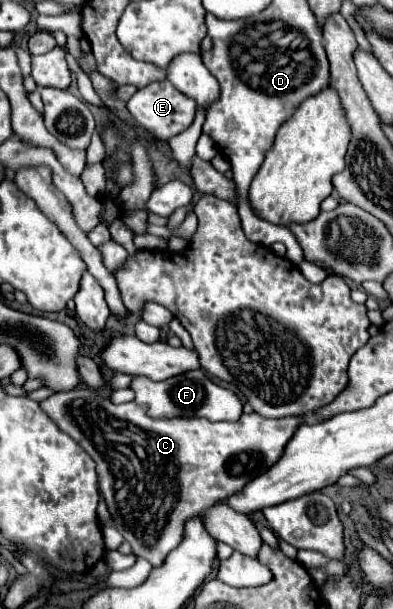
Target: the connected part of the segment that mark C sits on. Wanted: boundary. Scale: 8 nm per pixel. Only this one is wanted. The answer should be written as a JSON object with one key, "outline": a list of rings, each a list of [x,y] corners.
{"outline":[[[88,387],[60,391],[50,399],[40,403],[42,409],[58,423],[62,431],[74,437],[96,461],[98,483],[108,505],[112,525],[122,533],[122,537],[132,545],[132,553],[160,567],[168,553],[176,549],[184,537],[184,523],[200,515],[210,503],[232,497],[242,491],[242,487],[268,471],[284,453],[286,443],[292,439],[294,431],[300,427],[302,417],[282,417],[266,419],[258,413],[242,415],[238,421],[208,421],[208,419],[150,419],[142,407],[134,401],[124,405],[114,405],[110,399],[100,397]]]}

